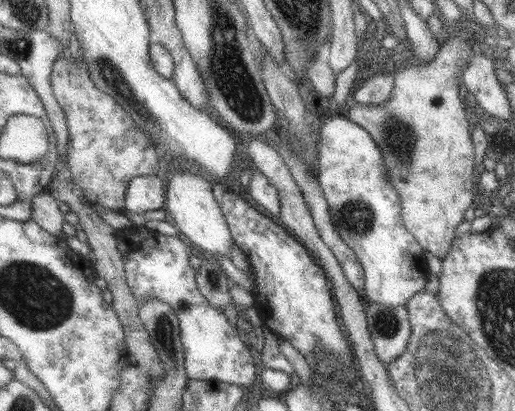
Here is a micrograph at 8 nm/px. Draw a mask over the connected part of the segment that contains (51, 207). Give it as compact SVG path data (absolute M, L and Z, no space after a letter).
M40 193L33 202L33 221L52 235L62 237L64 227L64 213L60 211L60 201L52 193Z

